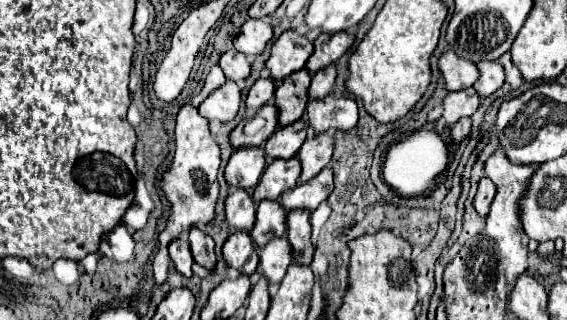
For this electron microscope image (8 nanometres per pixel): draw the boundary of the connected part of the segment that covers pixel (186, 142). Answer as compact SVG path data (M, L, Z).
M215 64L205 80L205 86L201 92L187 104L181 106L177 114L177 126L175 126L175 156L171 166L163 172L161 178L161 190L167 196L171 204L171 214L167 218L165 230L159 234L159 250L153 258L153 276L157 284L163 284L167 278L167 266L169 266L169 254L167 246L173 238L179 238L181 232L187 232L195 224L207 224L215 216L215 204L219 198L219 184L217 184L217 170L219 170L219 146L213 140L207 120L199 116L197 106L225 82L223 70Z

